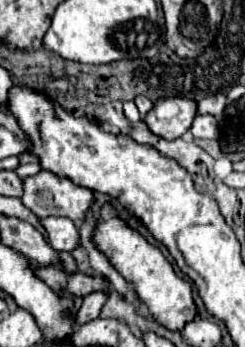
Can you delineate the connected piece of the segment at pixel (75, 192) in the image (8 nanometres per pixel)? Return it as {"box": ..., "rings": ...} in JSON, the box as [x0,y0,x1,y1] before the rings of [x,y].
{"box":[22,171,94,221],"rings":[[[40,171],[34,177],[26,177],[22,183],[22,203],[38,217],[58,215],[80,221],[94,201],[90,189],[74,185],[70,179],[50,171]]]}

